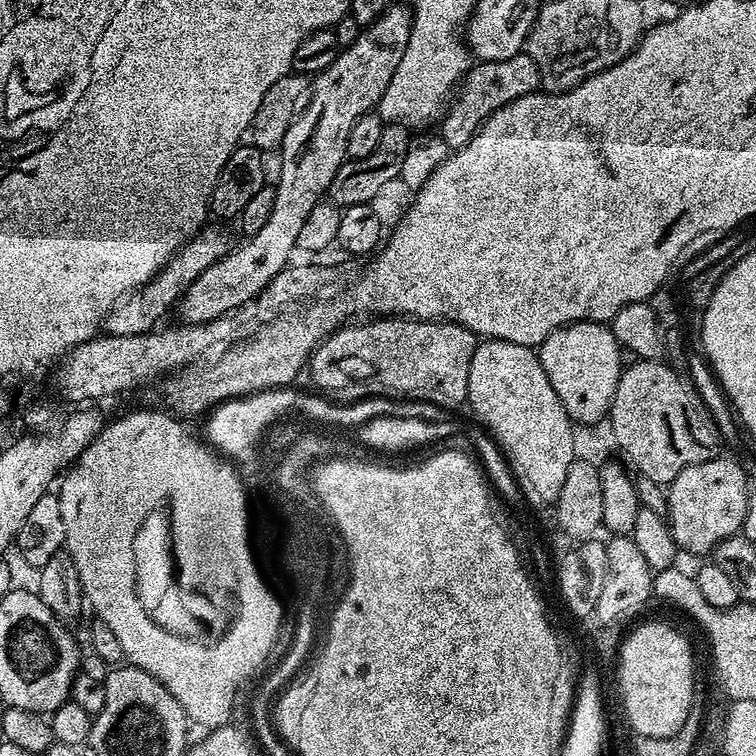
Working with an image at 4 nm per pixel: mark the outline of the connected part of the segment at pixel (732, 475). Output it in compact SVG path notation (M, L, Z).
M727 454L716 456L713 460L686 466L678 478L667 485L668 514L667 522L674 534L674 542L681 553L704 556L715 553L723 540L737 535L744 527L750 477L745 465L731 460Z

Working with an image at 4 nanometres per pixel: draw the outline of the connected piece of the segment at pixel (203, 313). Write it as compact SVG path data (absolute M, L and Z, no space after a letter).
M393 3L372 24L363 25L349 48L337 51L334 62L326 70L315 73L312 80L312 97L296 121L286 130L286 138L280 143L280 177L274 181L274 210L270 222L233 247L220 260L202 270L178 301L180 320L185 324L205 324L214 318L222 318L235 312L246 302L256 299L260 291L272 279L289 267L292 252L297 251L298 233L306 222L310 210L325 199L334 174L349 159L350 130L362 114L373 111L379 105L402 54L406 54L406 42L410 40L412 12L403 3Z

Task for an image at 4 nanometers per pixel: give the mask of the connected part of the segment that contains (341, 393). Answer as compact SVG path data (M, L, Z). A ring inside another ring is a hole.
M403 315L368 318L363 322L348 322L330 333L310 357L312 380L329 400L352 404L372 397L391 400L428 400L451 410L467 405L470 382L470 358L478 343L475 332L448 320L418 320Z

